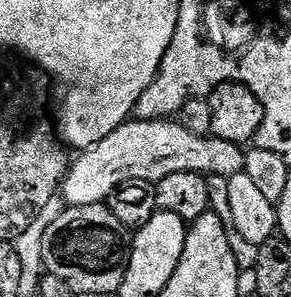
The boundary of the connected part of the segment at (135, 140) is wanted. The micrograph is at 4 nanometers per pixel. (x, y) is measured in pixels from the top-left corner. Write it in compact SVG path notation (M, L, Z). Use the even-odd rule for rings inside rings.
M140 117L137 120L137 123L122 124L110 133L110 137L102 137L98 145L81 150L77 154L80 156L71 160L62 184L62 199L68 207L104 203L116 192L116 187L126 181L157 183L162 177L187 171L205 177L217 175L220 181L226 181L243 172L245 152L239 143L195 135L180 122L164 117Z

